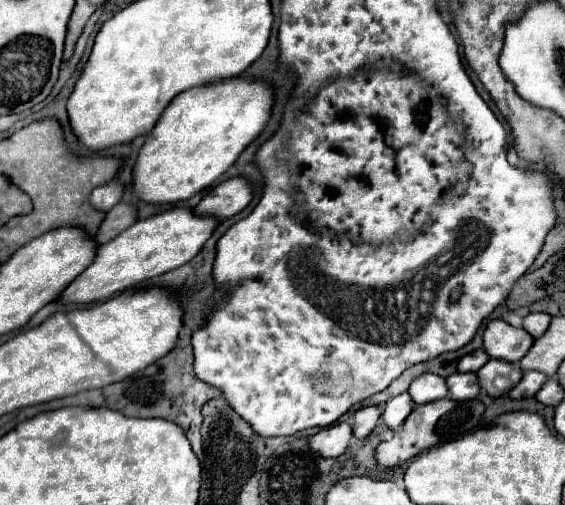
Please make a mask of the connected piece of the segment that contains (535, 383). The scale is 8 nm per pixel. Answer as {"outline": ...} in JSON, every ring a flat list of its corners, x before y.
{"outline":[[525,371,523,379,509,391,511,399,525,399,525,397,535,397,535,393,545,385,547,377,539,371]]}

